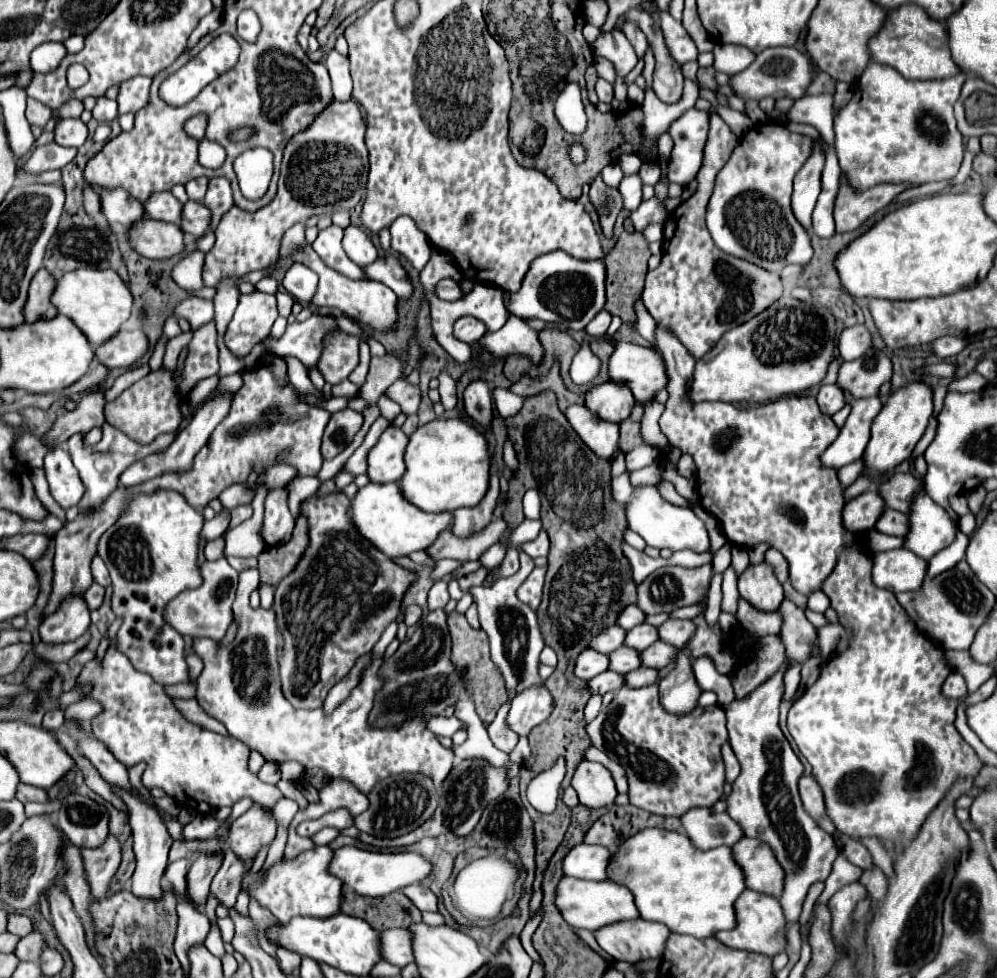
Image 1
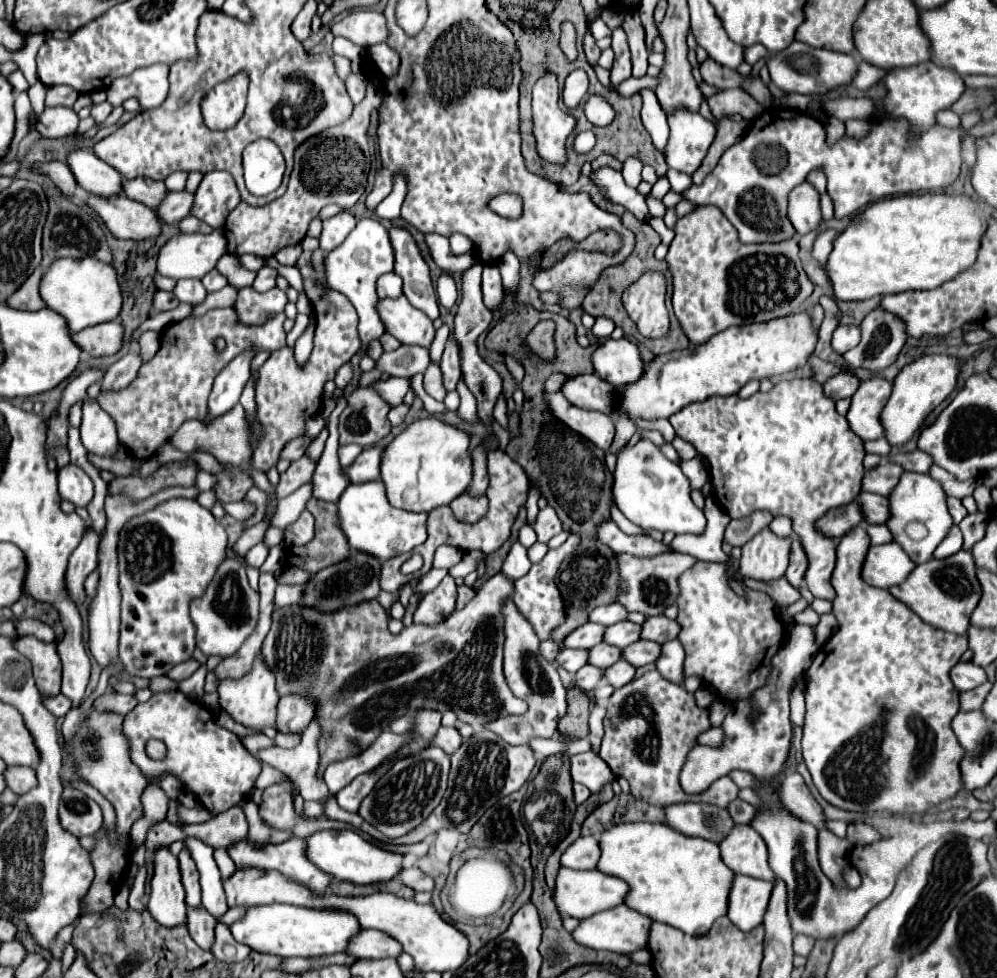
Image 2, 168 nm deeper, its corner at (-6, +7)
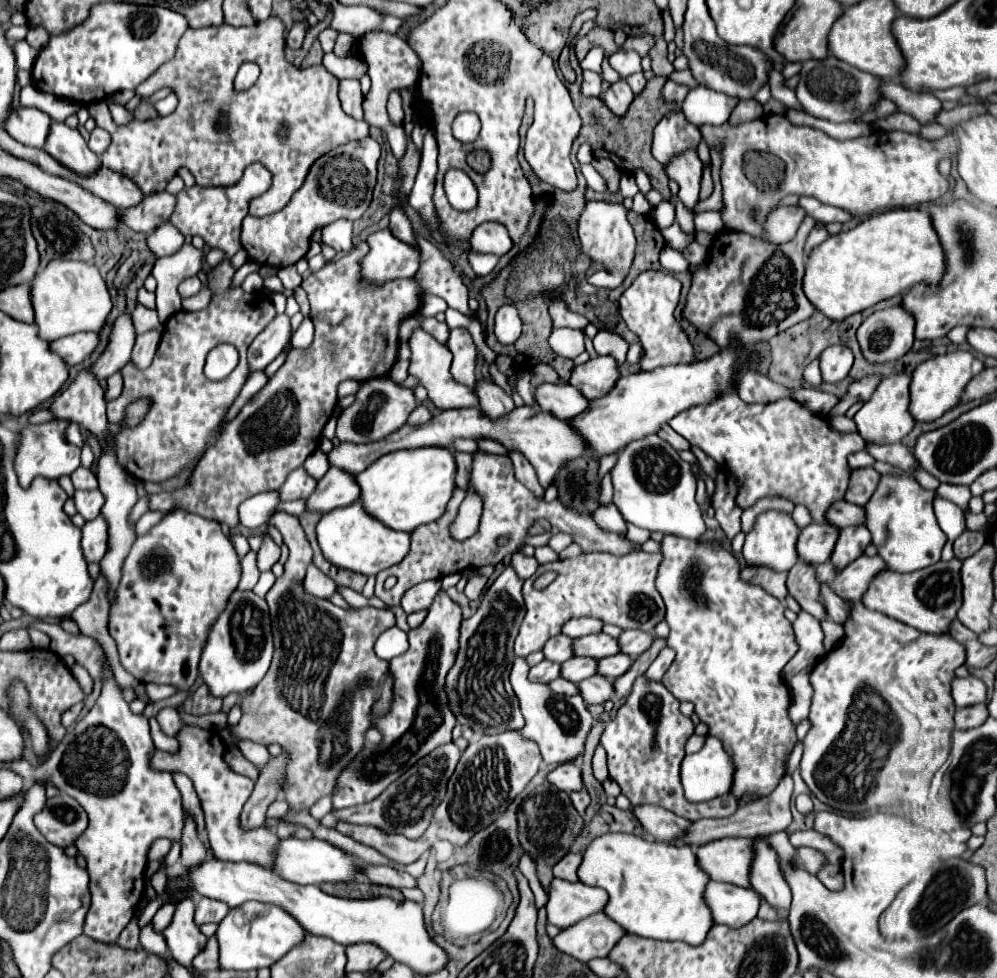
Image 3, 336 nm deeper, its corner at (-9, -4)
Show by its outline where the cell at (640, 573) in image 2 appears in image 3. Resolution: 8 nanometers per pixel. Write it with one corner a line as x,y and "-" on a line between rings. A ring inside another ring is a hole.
593,552
539,566
537,572
523,584
527,612
519,628
519,636
515,640
515,654
527,656
531,652
543,650
543,644
551,636
561,634
563,624
567,620
583,616
599,618
605,624
615,624
623,630
639,628
645,632
653,632
653,628
665,618
663,598
655,588
655,576
661,562
661,554
635,552
629,556
613,556
607,552
-
547,570
559,572
557,580
543,590
535,590
533,582

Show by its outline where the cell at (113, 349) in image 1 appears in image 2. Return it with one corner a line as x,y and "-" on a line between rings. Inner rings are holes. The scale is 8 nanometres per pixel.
112,319
108,323
98,323
98,325
78,331
78,333
72,333
72,341
82,351
86,351
94,357
114,355
122,345
122,325
118,319

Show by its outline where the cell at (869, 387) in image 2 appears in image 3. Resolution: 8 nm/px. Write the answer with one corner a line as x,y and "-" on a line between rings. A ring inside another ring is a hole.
893,374
879,382
873,396
861,406
861,410
853,416
853,422
857,426
857,432
873,444
895,444
901,442
911,428
915,426
911,414
909,414
909,374

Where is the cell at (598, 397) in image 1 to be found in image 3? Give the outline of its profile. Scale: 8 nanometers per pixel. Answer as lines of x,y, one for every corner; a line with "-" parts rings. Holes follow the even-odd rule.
541,384
535,390
535,398
541,406
541,410
555,414
561,420
571,420
585,412
587,398
577,390
571,388
571,384

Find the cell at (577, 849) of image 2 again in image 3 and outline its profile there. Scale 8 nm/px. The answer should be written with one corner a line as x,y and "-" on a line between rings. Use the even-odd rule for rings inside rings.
569,852
563,860
559,860
553,868
553,874
555,878
563,878
563,880
569,880
569,882
579,882
579,876
577,876
577,870
579,870
579,864
583,862
583,854
573,854

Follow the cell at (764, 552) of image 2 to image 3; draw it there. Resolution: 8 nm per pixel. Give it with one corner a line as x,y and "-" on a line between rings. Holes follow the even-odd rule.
781,512
761,514
755,522
755,528
745,538
743,556
745,556
747,566
757,566
757,568
765,566
775,572
789,572
799,560
799,554
795,552
797,538
799,538
799,528
795,526
789,514
781,514

